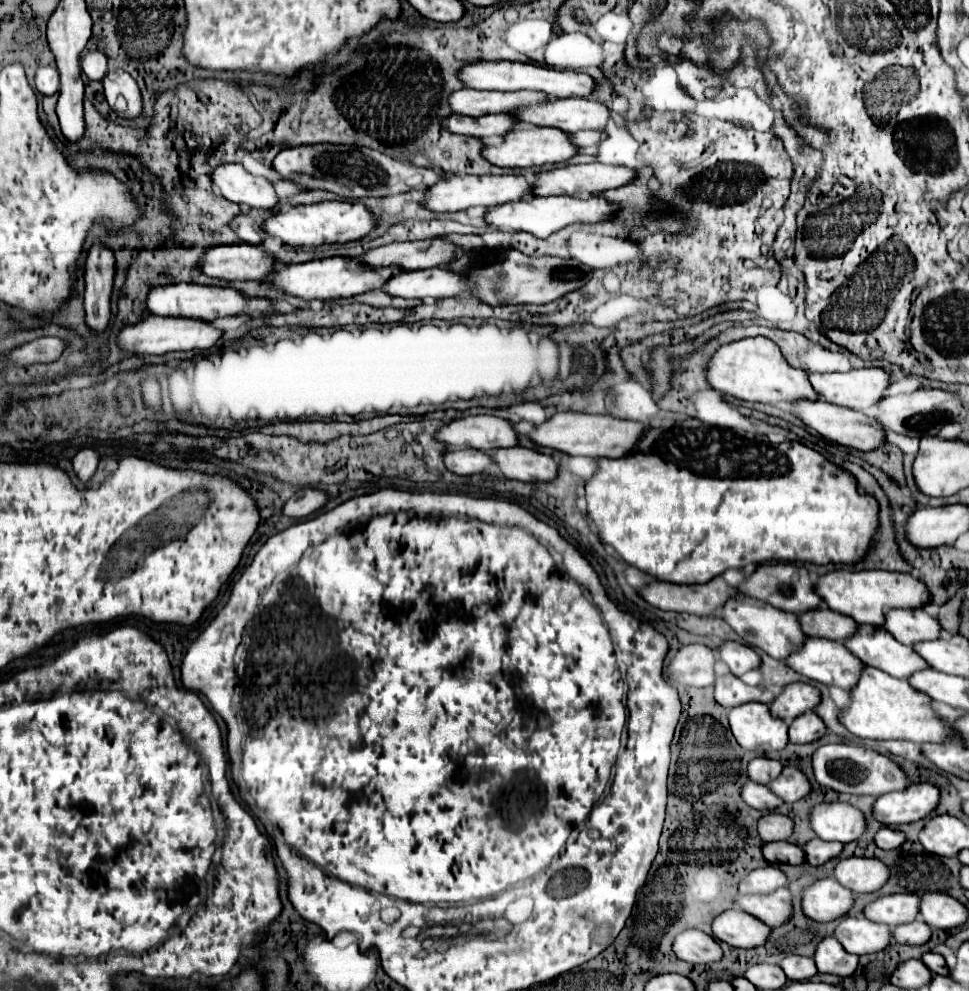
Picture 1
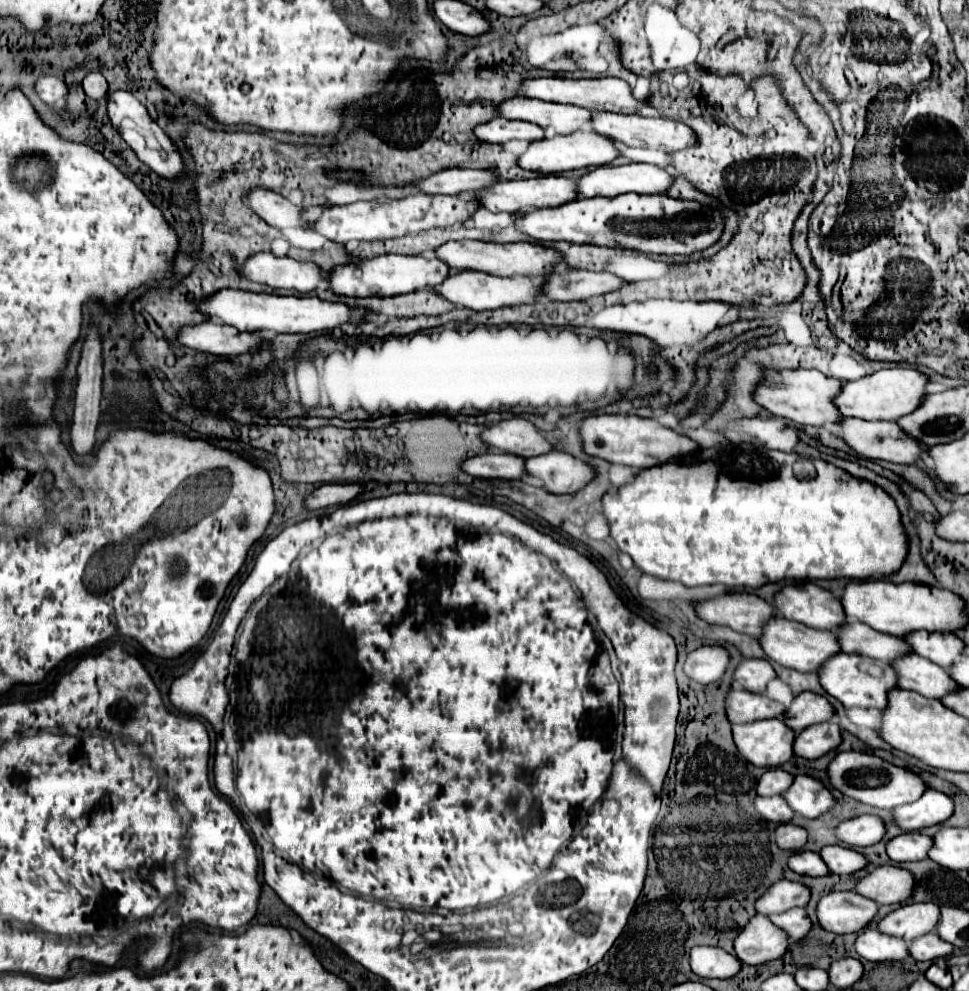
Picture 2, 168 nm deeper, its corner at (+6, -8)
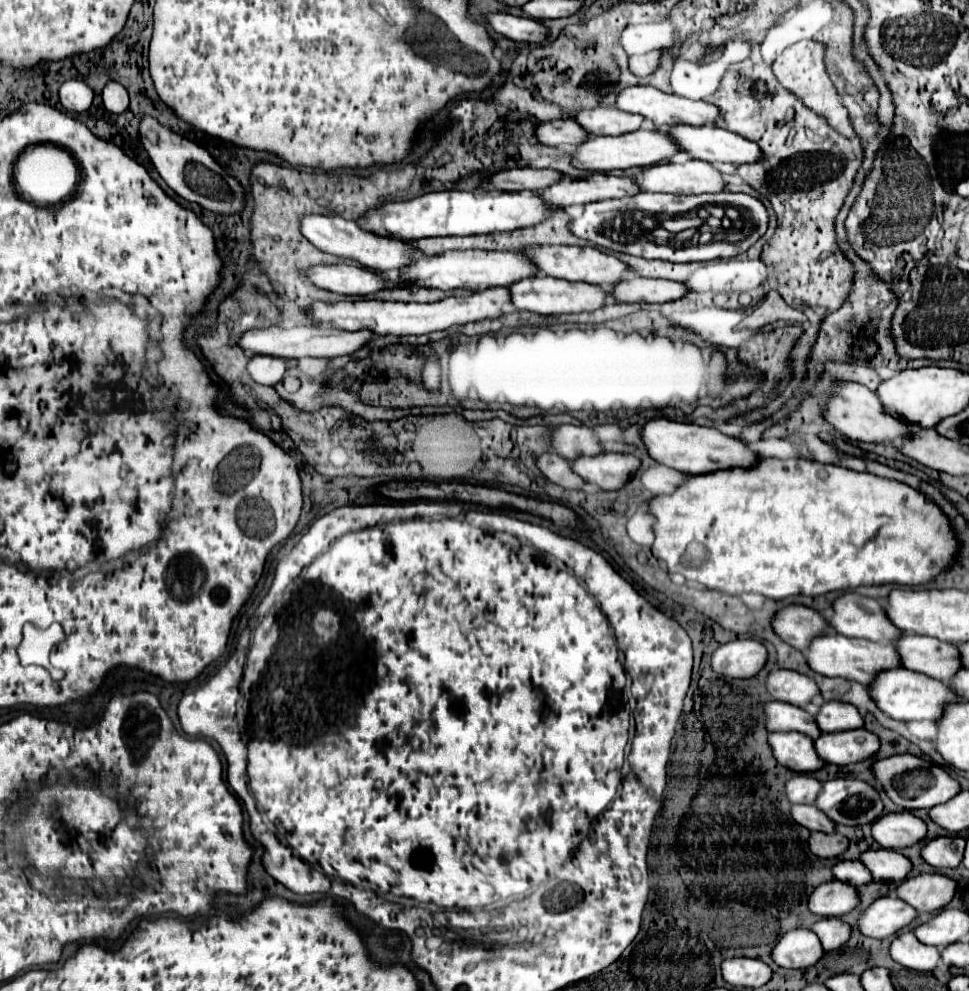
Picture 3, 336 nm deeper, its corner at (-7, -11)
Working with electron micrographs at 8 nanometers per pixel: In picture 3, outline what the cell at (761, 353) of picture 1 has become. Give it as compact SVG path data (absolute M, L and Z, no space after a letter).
M833 382L831 394L827 398L823 418L843 436L859 442L895 442L909 434L909 426L905 422L899 422L899 418L891 418L889 414L883 414L883 406L875 392L871 392L867 386L857 382Z

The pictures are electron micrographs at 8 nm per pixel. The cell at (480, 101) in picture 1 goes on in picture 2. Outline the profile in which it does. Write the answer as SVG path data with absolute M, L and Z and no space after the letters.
M512 97L500 103L498 111L508 119L522 119L540 127L554 127L556 133L574 133L578 129L588 129L590 119L594 117L594 111L590 109L530 97Z

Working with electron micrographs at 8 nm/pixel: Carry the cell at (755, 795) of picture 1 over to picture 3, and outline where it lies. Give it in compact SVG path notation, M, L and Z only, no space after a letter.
M793 804L791 806L791 818L799 826L803 826L811 832L815 832L815 830L833 832L835 830L835 824L819 808L815 808L813 804Z

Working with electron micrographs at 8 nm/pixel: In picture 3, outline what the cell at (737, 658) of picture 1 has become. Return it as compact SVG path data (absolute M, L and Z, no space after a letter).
M773 670L767 676L767 692L775 700L783 700L793 706L805 706L815 694L819 694L819 688L811 678L795 670Z

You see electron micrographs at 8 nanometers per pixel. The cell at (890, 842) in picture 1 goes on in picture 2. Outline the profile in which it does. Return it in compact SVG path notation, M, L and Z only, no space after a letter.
M904 833L900 837L894 837L892 841L888 841L888 857L892 861L918 861L918 859L926 859L928 857L928 849L932 847L934 839L922 833Z

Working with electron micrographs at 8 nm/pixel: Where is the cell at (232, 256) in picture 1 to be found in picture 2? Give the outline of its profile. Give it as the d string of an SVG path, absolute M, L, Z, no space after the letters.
M256 253L244 265L236 267L250 281L266 283L274 289L294 289L300 293L310 293L318 285L328 283L328 273L324 273L316 263L302 263L292 257L274 257L272 253Z

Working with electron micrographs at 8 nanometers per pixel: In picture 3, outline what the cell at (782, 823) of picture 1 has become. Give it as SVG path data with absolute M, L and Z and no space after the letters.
M811 832L807 838L807 848L811 854L819 858L837 858L847 850L847 838L839 832Z

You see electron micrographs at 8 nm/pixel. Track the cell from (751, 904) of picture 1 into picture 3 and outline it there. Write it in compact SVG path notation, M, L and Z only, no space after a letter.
M821 918L811 926L811 930L817 934L823 950L837 950L849 940L851 928L839 918Z

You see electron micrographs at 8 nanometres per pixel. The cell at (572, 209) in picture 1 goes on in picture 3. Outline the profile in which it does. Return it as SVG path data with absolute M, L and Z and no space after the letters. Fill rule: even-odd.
M731 192L701 196L635 194L617 200L591 202L585 206L583 216L571 220L567 228L577 238L589 240L595 246L613 252L667 262L705 262L715 258L731 258L753 246L767 230L767 210L757 198ZM675 218L691 218L691 224L695 226L679 234L665 230L663 222Z

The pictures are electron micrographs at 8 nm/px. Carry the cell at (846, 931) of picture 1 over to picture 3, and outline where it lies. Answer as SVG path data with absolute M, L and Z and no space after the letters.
M899 932L889 946L889 956L911 970L921 970L929 972L937 966L939 962L939 950L935 946L925 946L921 944L913 932Z

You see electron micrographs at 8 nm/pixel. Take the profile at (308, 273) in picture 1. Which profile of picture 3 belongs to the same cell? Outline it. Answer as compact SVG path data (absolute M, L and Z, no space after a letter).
M447 250L437 256L423 256L399 270L399 284L417 286L417 288L437 288L437 290L455 290L465 288L471 292L487 290L495 286L509 286L519 278L535 274L527 266L527 258L519 258L515 252L485 252L485 250Z

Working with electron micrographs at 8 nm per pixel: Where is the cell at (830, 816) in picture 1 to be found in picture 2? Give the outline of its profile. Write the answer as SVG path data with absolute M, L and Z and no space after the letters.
M860 815L842 823L836 835L850 847L868 847L882 841L886 825L878 815Z

